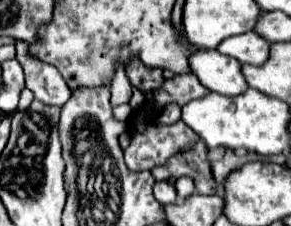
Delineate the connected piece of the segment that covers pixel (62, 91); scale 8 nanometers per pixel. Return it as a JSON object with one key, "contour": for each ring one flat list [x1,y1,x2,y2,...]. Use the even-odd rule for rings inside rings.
{"contour":[[17,41,17,61,25,71,27,87,33,91,35,99,47,105,63,107,63,103,71,97,71,89,67,89,57,67,35,59,35,55,27,55,27,47,29,45,25,41]]}

